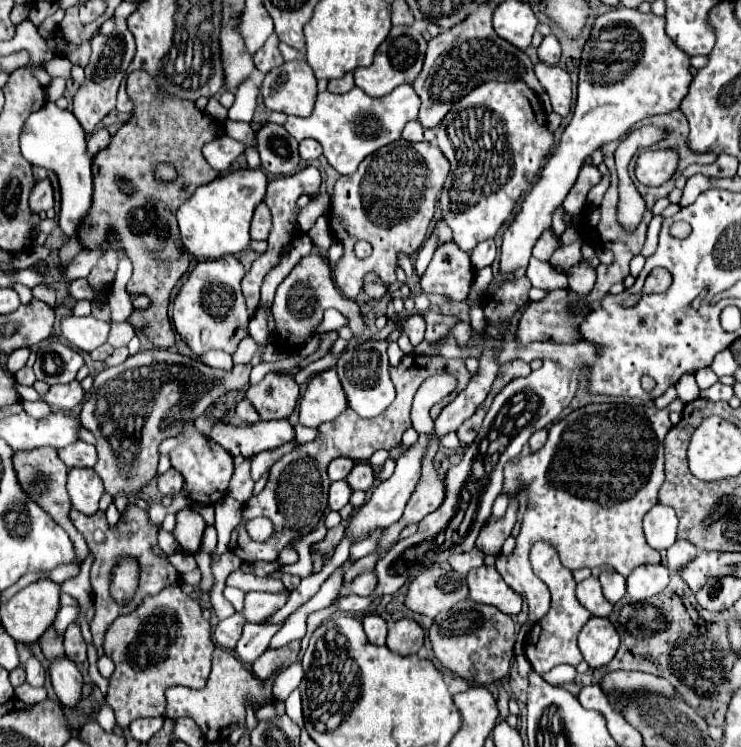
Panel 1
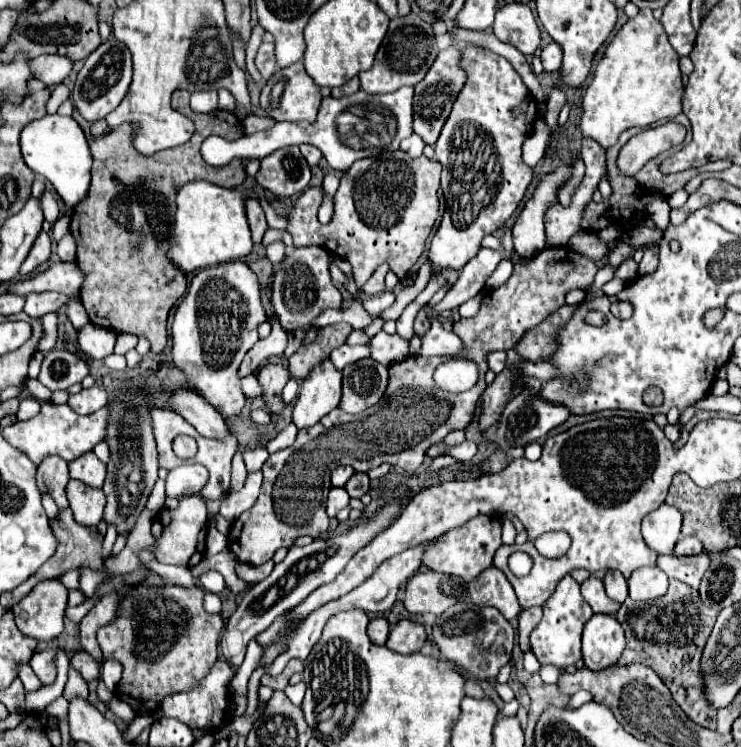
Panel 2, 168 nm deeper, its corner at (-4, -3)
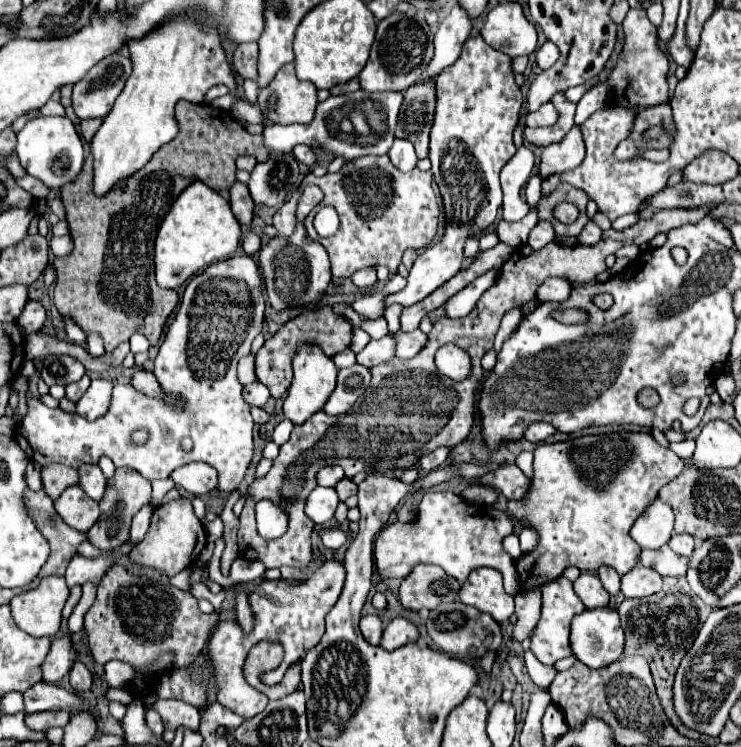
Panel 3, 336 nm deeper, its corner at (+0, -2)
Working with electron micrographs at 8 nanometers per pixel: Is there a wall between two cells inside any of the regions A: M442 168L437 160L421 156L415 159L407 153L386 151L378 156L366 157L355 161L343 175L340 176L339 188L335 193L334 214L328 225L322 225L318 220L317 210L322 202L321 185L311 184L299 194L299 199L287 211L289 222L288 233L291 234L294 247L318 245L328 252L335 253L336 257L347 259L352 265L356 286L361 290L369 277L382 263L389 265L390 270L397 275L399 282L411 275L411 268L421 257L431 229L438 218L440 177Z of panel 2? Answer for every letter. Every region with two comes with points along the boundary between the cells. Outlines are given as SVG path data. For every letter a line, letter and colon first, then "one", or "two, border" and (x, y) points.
A: one

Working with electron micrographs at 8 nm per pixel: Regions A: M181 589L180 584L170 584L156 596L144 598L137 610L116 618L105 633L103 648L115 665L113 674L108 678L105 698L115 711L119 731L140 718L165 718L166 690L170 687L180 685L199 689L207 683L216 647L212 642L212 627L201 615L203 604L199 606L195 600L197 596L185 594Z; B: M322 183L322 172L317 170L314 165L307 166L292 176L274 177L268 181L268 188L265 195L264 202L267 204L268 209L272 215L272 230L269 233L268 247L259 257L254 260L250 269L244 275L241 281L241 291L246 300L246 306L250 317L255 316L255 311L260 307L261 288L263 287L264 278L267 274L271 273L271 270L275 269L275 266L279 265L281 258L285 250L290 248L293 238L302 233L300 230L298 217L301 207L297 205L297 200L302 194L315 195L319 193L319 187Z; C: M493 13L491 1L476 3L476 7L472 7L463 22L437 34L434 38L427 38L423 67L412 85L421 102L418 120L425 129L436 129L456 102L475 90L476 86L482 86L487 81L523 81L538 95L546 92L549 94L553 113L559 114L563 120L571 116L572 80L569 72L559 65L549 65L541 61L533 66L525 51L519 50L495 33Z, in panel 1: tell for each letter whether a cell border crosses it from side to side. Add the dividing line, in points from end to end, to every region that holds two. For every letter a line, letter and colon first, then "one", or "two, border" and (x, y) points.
A: one
B: one
C: two, border (534, 66), (535, 76), (545, 92)

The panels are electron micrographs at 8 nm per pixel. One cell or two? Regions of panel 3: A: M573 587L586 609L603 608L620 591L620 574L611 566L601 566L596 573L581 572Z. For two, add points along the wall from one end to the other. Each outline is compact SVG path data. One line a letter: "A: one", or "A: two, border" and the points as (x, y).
A: two, border (596, 573), (595, 575), (601, 582), (602, 587), (611, 596)

